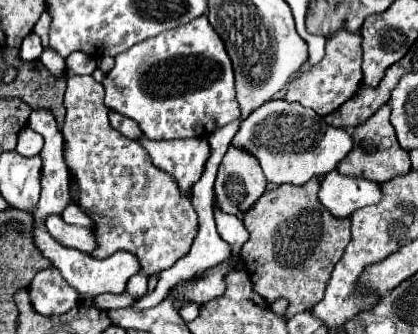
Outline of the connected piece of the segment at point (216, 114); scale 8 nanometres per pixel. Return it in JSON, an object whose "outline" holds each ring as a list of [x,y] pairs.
{"outline":[[[199,16],[193,22],[167,30],[147,42],[131,46],[127,52],[115,56],[115,68],[105,74],[105,106],[119,112],[139,124],[143,136],[149,140],[171,140],[209,136],[215,128],[221,128],[239,118],[241,108],[235,98],[235,74],[231,58],[223,40],[207,22],[207,16]]]}

